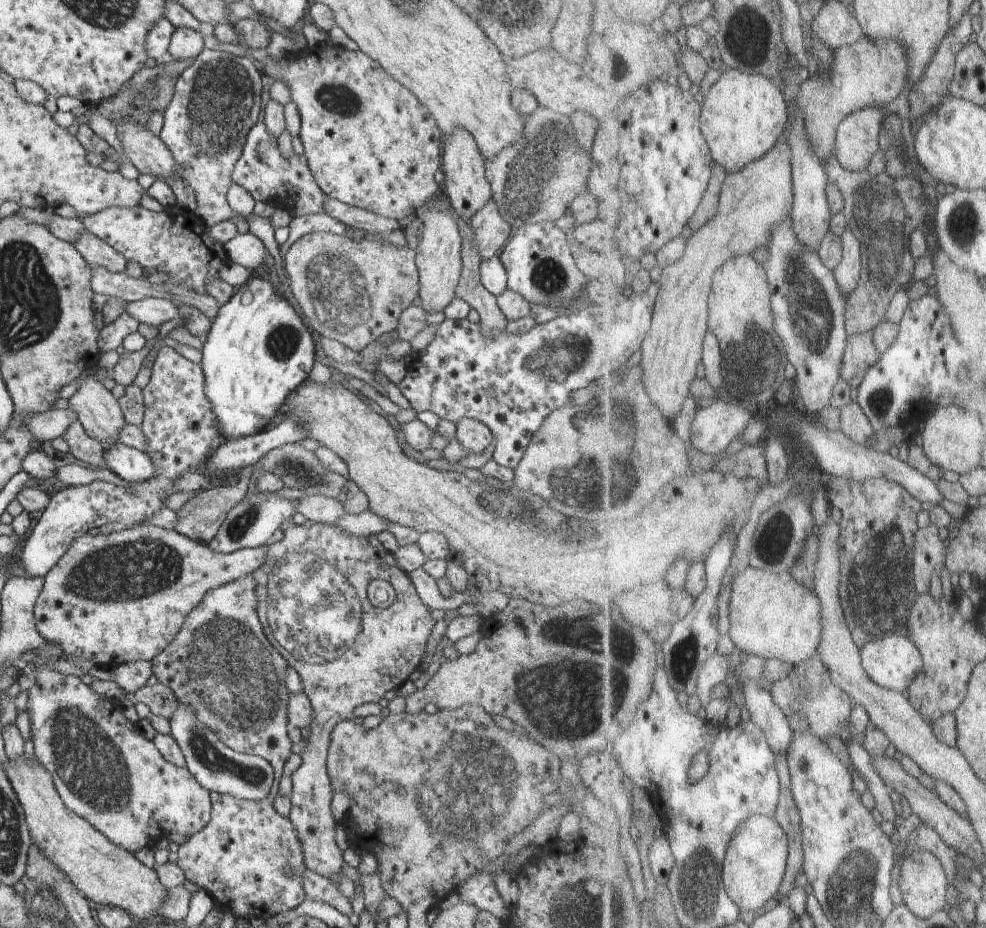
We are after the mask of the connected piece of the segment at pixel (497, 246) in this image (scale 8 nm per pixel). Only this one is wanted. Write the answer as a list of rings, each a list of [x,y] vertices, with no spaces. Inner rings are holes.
[[[492,196],[471,216],[470,221],[482,260],[499,255],[513,228],[500,214]]]

